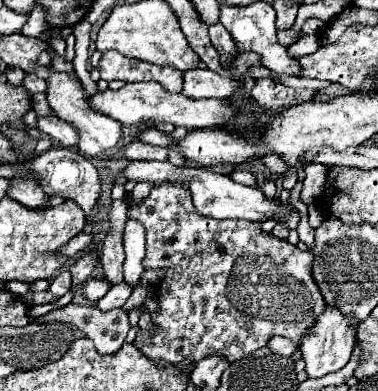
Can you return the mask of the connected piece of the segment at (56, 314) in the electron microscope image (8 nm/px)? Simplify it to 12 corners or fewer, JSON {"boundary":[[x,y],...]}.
{"boundary":[[67,304],[33,322],[69,322],[113,354],[131,328],[125,308]]}

